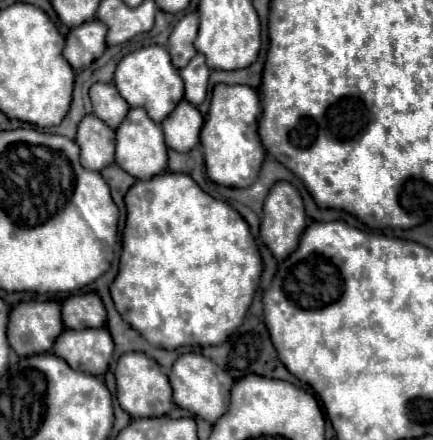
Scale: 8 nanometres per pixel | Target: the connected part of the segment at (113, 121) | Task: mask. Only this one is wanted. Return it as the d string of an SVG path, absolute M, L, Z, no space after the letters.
M94 83L90 87L90 101L92 101L96 117L100 117L112 129L120 125L120 121L126 117L130 109L112 83Z

